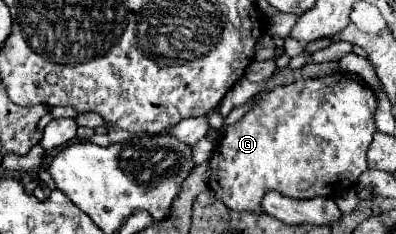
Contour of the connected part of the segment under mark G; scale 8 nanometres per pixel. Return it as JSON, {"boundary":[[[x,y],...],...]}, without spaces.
{"boundary":[[[344,72],[328,74],[328,78],[306,78],[280,86],[260,98],[260,102],[236,124],[226,126],[220,144],[214,148],[210,158],[210,178],[208,188],[220,202],[230,210],[242,212],[262,212],[262,196],[270,190],[280,192],[288,198],[316,198],[316,196],[336,196],[358,184],[360,174],[366,166],[366,152],[376,132],[376,96],[374,92],[350,78]]]}

